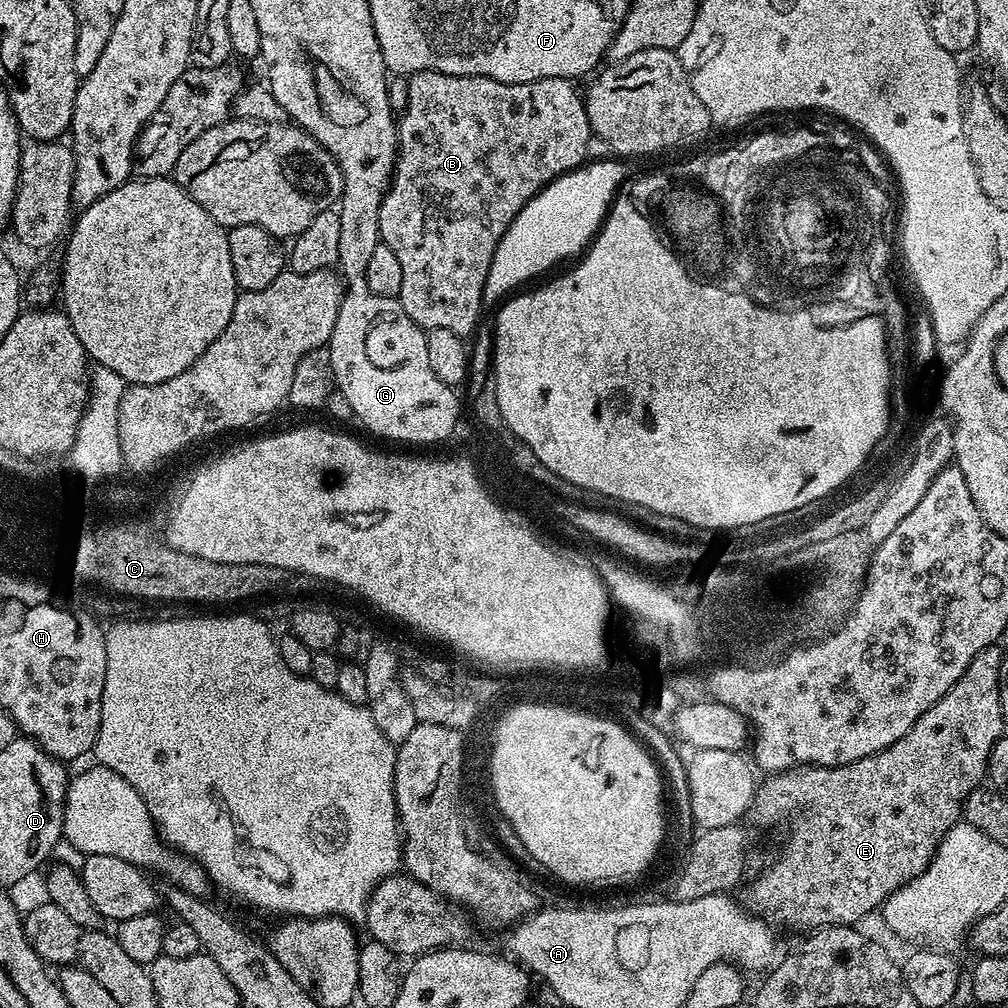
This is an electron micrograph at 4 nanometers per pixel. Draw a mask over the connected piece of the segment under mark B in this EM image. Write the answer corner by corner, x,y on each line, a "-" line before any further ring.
434,70
414,72
408,76
408,97
406,110
399,113
396,129
396,171
392,174
392,183
380,207
378,226
381,241
398,254
398,262
402,262
402,290
399,294
400,305
410,314
412,321
419,328
441,328
454,330
454,334
468,338
480,320
480,308
484,298
484,283
490,270
490,262
494,262
494,250
498,250
498,242
502,242
502,234
510,226
510,222
544,187
565,172
574,172
588,160
587,144
594,135
588,115
584,109
583,95
578,91
571,79
541,78
525,84
507,84
485,76
455,76
442,74

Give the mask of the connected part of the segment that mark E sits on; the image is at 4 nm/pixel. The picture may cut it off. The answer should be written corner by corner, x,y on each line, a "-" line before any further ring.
996,646
974,654
974,662
966,666
962,678
958,678
958,682
954,682
954,686
950,686
950,690
946,690
946,694
942,694
942,698
938,698
938,702
934,702
934,706
930,706
930,710
926,710
926,714
922,714
922,718
918,718
918,722
914,722
914,726
910,726
910,730
906,730
902,738
898,738
898,742
886,746
886,750
878,754
870,754
858,762
833,768
819,768
817,764
805,764
785,772
771,773
767,778
761,779
756,789
756,798
752,801
751,815
760,816
764,824
777,824
784,831
784,845
780,848
780,857
769,868
767,865
759,875
747,881
743,889
745,890
743,903
747,911
777,929
789,928
792,932
804,932
807,928
819,930
834,924
856,926
861,923
859,920
863,916
870,915
875,908
877,911
903,884
909,884
914,878
918,878
918,874
926,871
936,856
944,835
961,819
968,795
985,783
990,754
1001,736
1005,735
1006,721
1002,718
1000,705
1000,667
1005,658
1005,653

